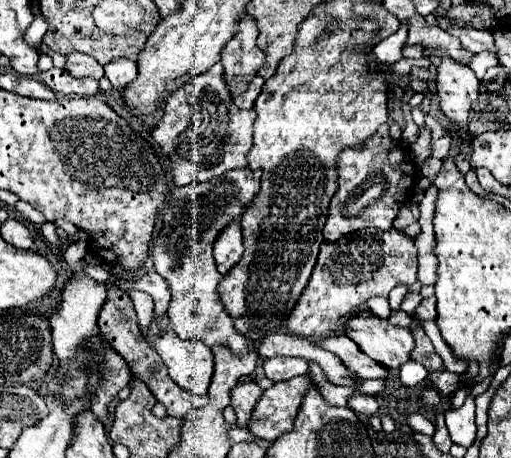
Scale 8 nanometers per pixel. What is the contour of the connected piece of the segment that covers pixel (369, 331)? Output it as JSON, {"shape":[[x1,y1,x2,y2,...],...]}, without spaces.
{"shape":[[374,314,354,316,346,326,346,334,372,360,394,370,410,360,410,352,416,346,410,328,394,326]]}

